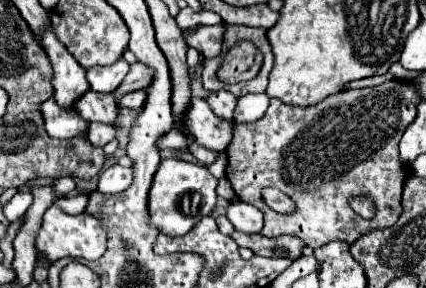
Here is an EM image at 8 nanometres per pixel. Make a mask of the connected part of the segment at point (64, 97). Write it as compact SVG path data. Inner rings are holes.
M45 26L45 30L41 32L41 44L53 64L53 88L55 88L55 100L59 106L71 108L73 102L85 94L89 90L87 78L85 78L85 68L81 68L81 64L77 64L77 60L73 58L73 54L69 54L69 50L65 50L65 46L61 46L61 42L57 42L57 36L53 34L53 26Z

